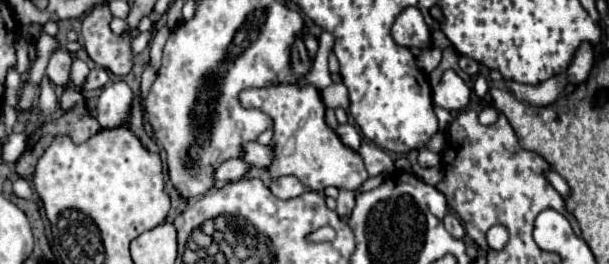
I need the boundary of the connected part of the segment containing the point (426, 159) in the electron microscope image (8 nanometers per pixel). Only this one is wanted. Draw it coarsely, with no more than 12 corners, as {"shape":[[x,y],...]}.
{"shape":[[421,148],[417,162],[421,166],[439,166],[439,154]]}

